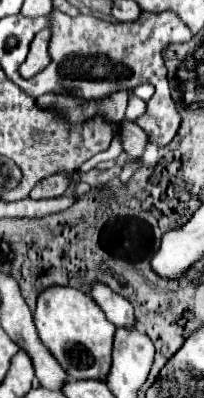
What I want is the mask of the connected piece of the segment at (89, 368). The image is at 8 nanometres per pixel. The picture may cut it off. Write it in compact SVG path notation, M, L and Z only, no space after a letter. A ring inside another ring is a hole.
M52 286L44 290L38 296L34 322L40 340L58 358L70 378L106 382L112 362L112 342L116 328L112 322L108 322L102 308L88 294L66 286Z

